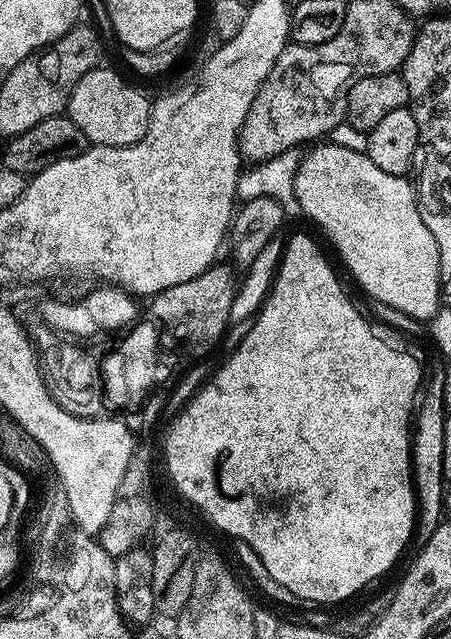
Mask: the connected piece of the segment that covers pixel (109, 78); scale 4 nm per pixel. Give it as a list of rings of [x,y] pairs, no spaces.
[[[99,67],[78,80],[65,112],[90,145],[124,147],[144,139],[150,126],[151,104],[151,98],[146,98],[136,86],[129,85],[116,70]]]

